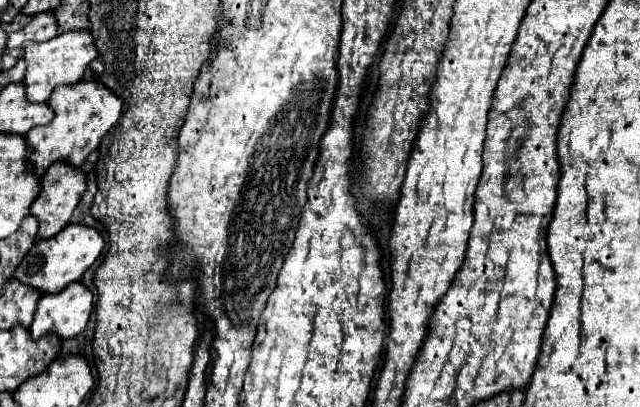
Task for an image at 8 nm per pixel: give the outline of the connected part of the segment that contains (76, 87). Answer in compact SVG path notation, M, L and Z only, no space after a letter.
M99 80L89 82L75 82L55 88L55 92L49 98L49 106L53 108L55 116L47 126L35 126L27 134L29 144L29 156L35 164L35 172L45 174L45 170L55 160L69 160L75 166L81 166L89 152L93 152L103 136L117 124L121 112L123 112L123 100L115 96L107 86L99 84Z

